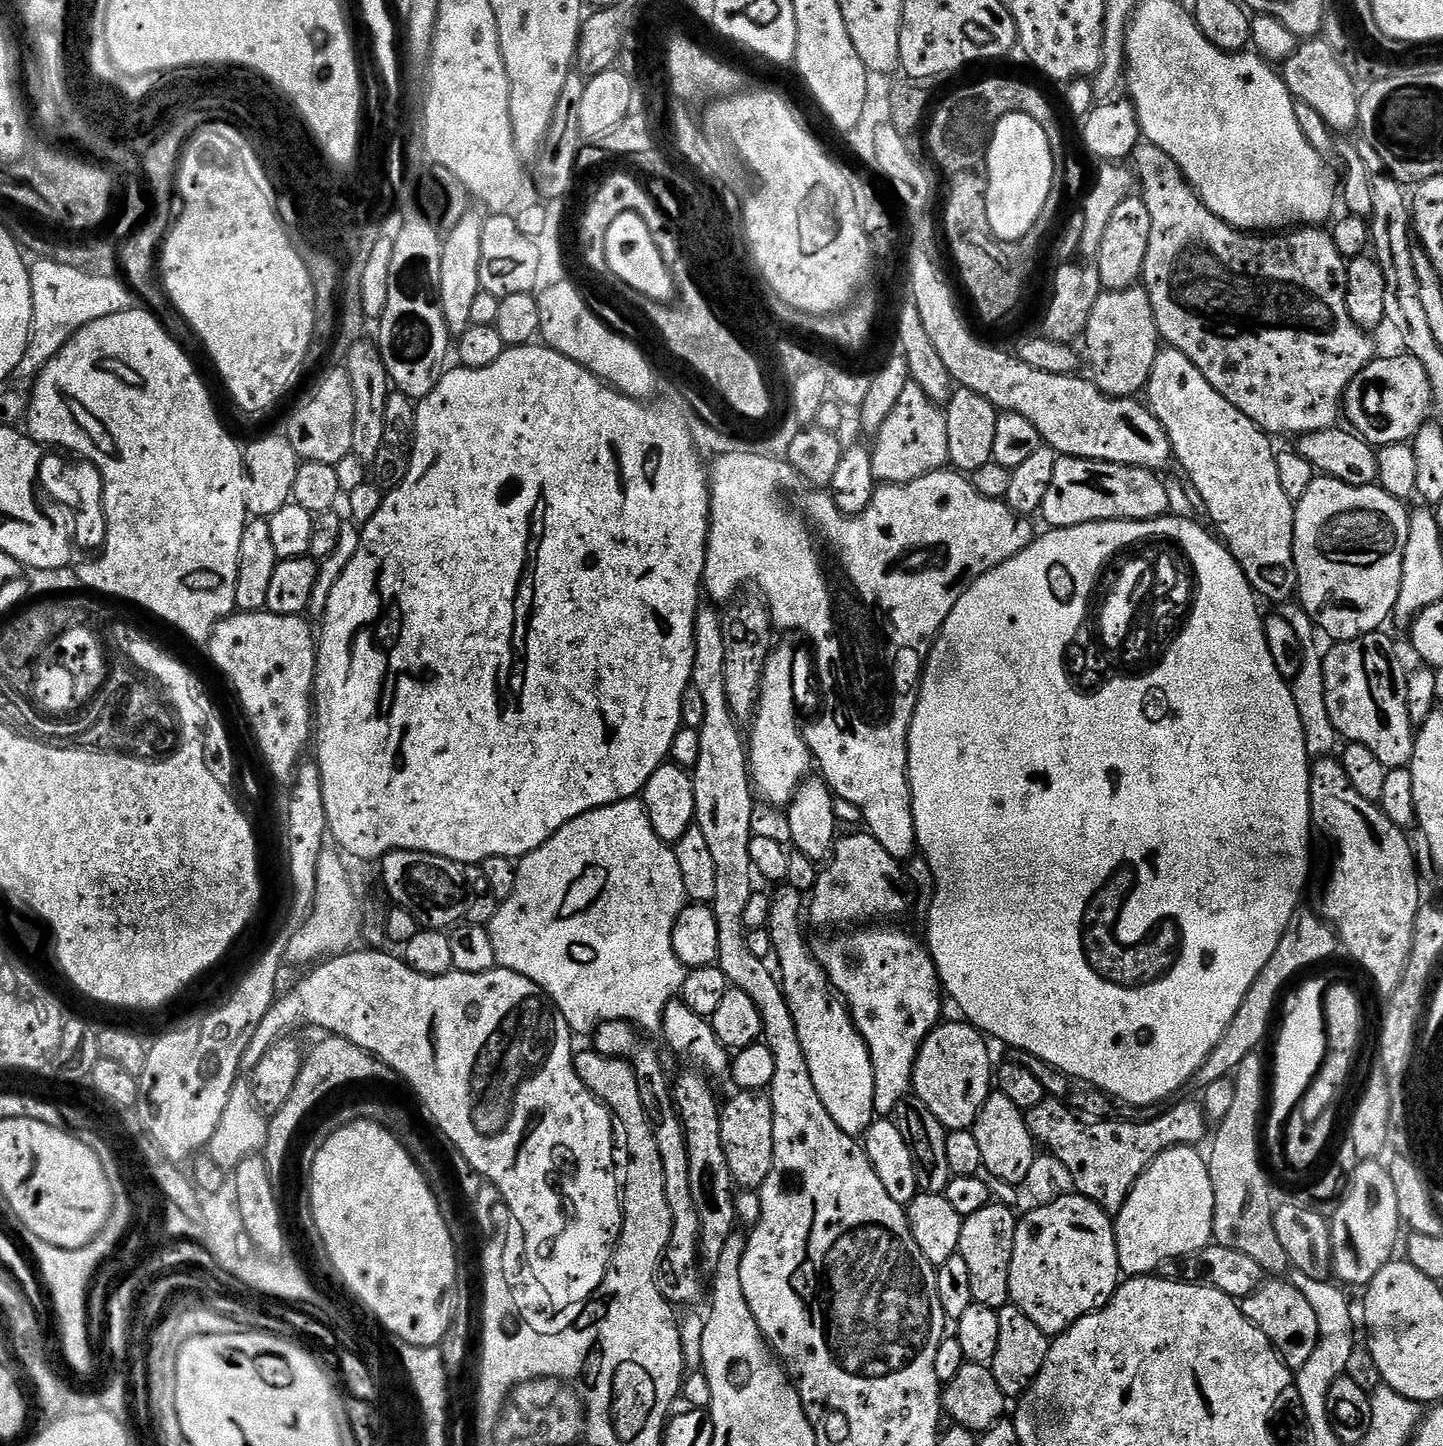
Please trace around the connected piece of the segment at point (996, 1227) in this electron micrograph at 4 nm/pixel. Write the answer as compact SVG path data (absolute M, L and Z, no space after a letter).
M989 1202L982 1210L963 1217L964 1225L960 1235L959 1256L970 1269L970 1294L975 1303L997 1310L1009 1307L1010 1262L1014 1258L1017 1213L1012 1213L1004 1204Z

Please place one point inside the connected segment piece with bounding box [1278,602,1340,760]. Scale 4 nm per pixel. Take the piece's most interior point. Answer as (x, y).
(1308, 687)

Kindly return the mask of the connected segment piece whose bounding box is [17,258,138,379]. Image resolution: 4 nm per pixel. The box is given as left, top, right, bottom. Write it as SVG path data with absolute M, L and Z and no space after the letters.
M47 258L33 261L29 267L31 274L32 332L28 340L27 353L17 368L17 373L31 379L57 356L62 346L78 330L98 318L122 313L137 307L135 293L115 275L104 277L99 273L87 272L66 263L56 263Z

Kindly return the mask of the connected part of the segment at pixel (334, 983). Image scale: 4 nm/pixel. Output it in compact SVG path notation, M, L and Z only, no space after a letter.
M349 950L341 955L333 956L331 958L325 959L323 962L317 963L315 967L311 969L312 972L304 981L301 982L297 988L292 988L288 993L281 995L277 999L276 1003L272 1005L271 1010L266 1014L266 1018L262 1018L262 1022L258 1026L258 1030L254 1034L254 1038L250 1042L250 1046L246 1050L246 1054L242 1054L242 1062L240 1063L241 1069L245 1073L252 1073L252 1071L258 1066L258 1062L262 1062L262 1058L266 1054L266 1050L271 1048L277 1040L281 1039L291 1028L296 1028L299 1024L313 1024L316 1028L321 1028L321 1033L331 1034L334 1036L341 1036L346 1038L350 1042L354 1042L358 1046L362 1046L362 1050L372 1053L376 1056L383 1064L387 1064L389 1068L392 1069L393 1073L397 1077L405 1076L408 1079L408 1084L413 1088L414 1091L420 1095L420 1100L422 1103L428 1107L428 1112L432 1115L432 1120L434 1123L440 1127L440 1132L457 1148L458 1151L464 1155L464 1160L477 1172L478 1175L484 1176L483 1178L487 1183L492 1184L496 1187L499 1199L508 1207L508 1216L513 1220L517 1220L518 1223L524 1224L524 1232L528 1232L528 1256L532 1256L532 1268L536 1268L536 1276L540 1278L544 1287L548 1289L548 1292L552 1294L552 1300L556 1300L556 1305L571 1305L574 1306L574 1302L579 1302L584 1293L587 1284L593 1282L595 1279L600 1279L601 1276L606 1274L606 1270L610 1266L612 1261L612 1254L616 1251L616 1242L620 1239L620 1231L622 1230L622 1222L624 1221L624 1210L622 1207L622 1184L618 1179L618 1164L616 1168L616 1152L618 1156L618 1144L614 1139L614 1125L612 1123L612 1113L608 1111L607 1106L603 1104L600 1099L598 1099L595 1094L588 1089L587 1086L582 1082L582 1078L578 1078L578 1074L574 1070L574 1047L572 1048L572 1040L574 1041L574 1033L571 1028L568 1027L566 1018L562 1013L552 1005L552 1000L539 986L534 982L530 982L530 978L526 978L522 974L517 972L511 972L502 967L491 968L486 974L466 974L465 972L450 971L445 974L445 976L427 976L426 974L418 974L413 968L409 968L407 964L404 963L403 959L399 955L391 956L388 950Z

